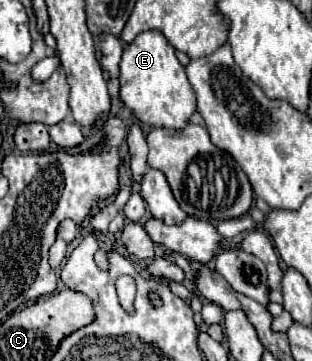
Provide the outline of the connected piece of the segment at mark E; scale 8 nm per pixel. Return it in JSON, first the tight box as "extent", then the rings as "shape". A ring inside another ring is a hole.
{"extent":[119,30,195,130],"shape":[[[155,30],[141,32],[131,44],[125,44],[119,64],[119,96],[123,104],[145,124],[181,130],[195,112],[195,94],[187,82],[185,68],[175,58],[175,48]]]}

